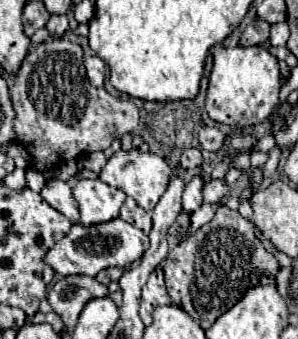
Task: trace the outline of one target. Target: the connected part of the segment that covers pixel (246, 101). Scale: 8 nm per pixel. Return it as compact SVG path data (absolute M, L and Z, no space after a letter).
M215 46L213 70L209 74L209 88L205 98L205 110L211 120L231 128L251 128L265 122L277 106L281 90L277 58L261 46Z

